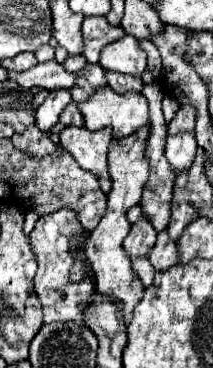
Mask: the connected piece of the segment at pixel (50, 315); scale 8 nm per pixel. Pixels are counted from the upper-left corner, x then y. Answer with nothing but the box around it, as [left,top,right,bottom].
[30,210,92,324]

